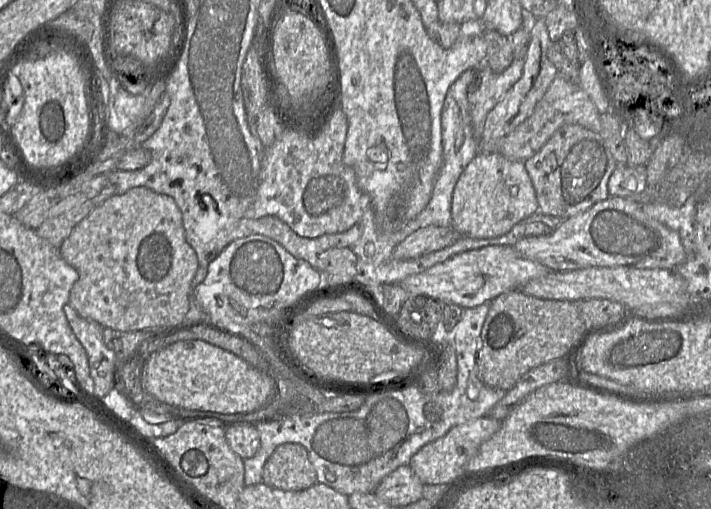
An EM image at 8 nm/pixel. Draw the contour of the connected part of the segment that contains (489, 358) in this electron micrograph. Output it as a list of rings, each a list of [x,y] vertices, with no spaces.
[[[519,290],[496,297],[481,331],[478,375],[489,387],[506,392],[530,369],[559,358],[572,358],[586,326],[577,303],[542,299]]]

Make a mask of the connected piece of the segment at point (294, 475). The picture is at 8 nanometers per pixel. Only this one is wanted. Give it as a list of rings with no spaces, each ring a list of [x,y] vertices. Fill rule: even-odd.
[[[296,443],[279,445],[266,461],[263,483],[284,491],[301,491],[318,483],[305,447]]]

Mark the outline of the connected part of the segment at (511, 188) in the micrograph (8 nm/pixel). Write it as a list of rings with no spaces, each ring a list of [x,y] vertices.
[[[478,153],[461,174],[453,192],[452,226],[461,236],[475,239],[496,238],[507,234],[517,223],[539,211],[531,178],[523,162],[510,160],[499,153]]]

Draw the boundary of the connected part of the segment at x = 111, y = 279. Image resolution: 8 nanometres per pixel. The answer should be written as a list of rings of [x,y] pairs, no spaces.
[[[144,187],[117,193],[79,222],[59,251],[61,257],[79,273],[70,290],[68,304],[83,317],[119,331],[160,331],[184,321],[199,262],[186,241],[182,213],[171,197]]]

